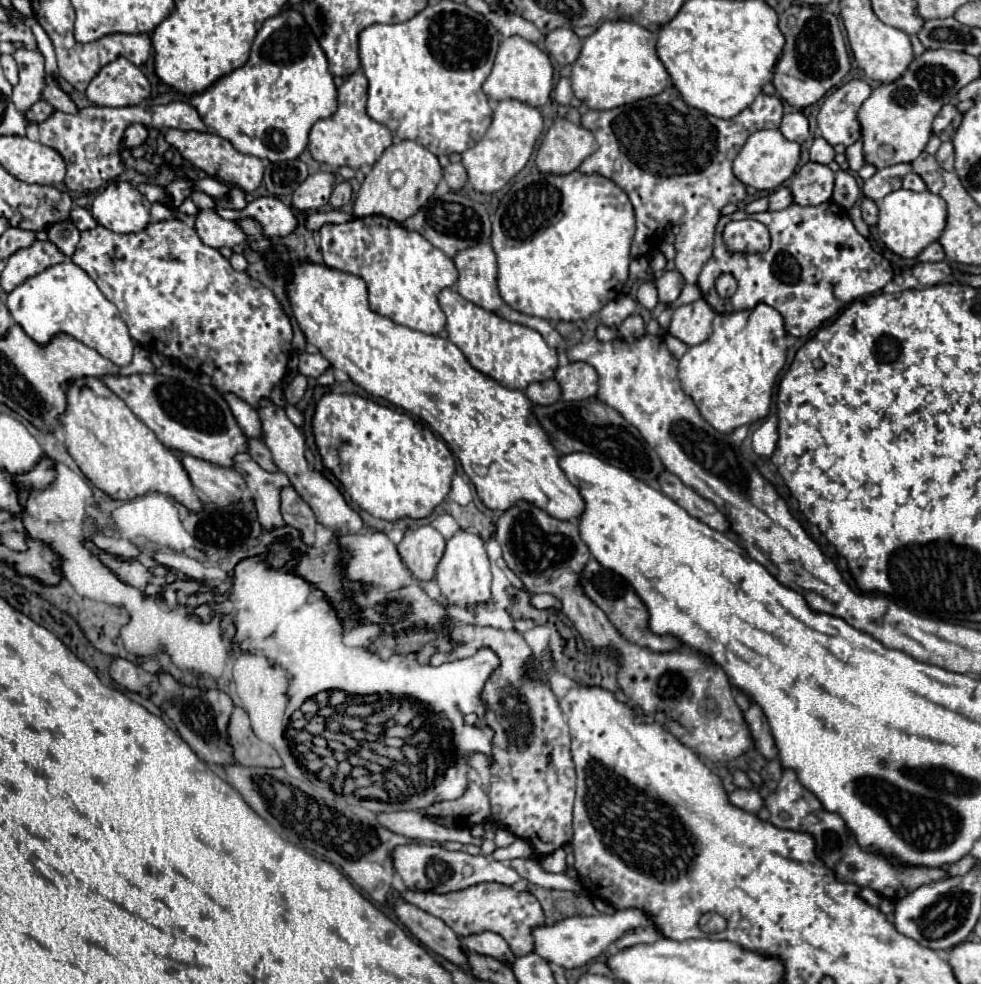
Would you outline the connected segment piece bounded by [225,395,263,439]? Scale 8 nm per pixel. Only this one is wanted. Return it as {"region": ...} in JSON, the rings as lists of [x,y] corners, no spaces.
{"region":[[[225,395],[239,427],[243,429],[243,433],[249,437],[249,439],[263,439],[263,425],[261,425],[261,419],[259,419],[259,413],[257,409],[253,409],[251,405],[243,403],[239,397],[235,395]]]}

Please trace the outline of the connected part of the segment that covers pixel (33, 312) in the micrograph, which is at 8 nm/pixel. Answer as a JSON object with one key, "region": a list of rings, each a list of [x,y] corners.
{"region":[[[73,261],[53,265],[15,287],[7,295],[7,307],[15,323],[41,347],[49,345],[59,333],[67,333],[117,367],[125,367],[133,359],[133,341],[117,307],[103,297],[93,279]]]}

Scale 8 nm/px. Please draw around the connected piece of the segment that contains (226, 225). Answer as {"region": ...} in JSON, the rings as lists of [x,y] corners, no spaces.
{"region":[[[193,189],[189,199],[201,211],[197,215],[195,229],[205,245],[213,249],[221,249],[221,247],[235,247],[235,245],[247,243],[249,239],[247,233],[235,221],[225,221],[225,219],[219,219],[219,215],[215,215],[215,201],[207,193]]]}

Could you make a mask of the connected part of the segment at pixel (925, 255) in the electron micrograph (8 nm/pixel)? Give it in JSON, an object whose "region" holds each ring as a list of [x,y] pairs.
{"region":[[[931,243],[917,257],[917,261],[921,261],[921,263],[935,263],[935,261],[943,261],[943,259],[945,259],[945,253],[939,243]]]}

